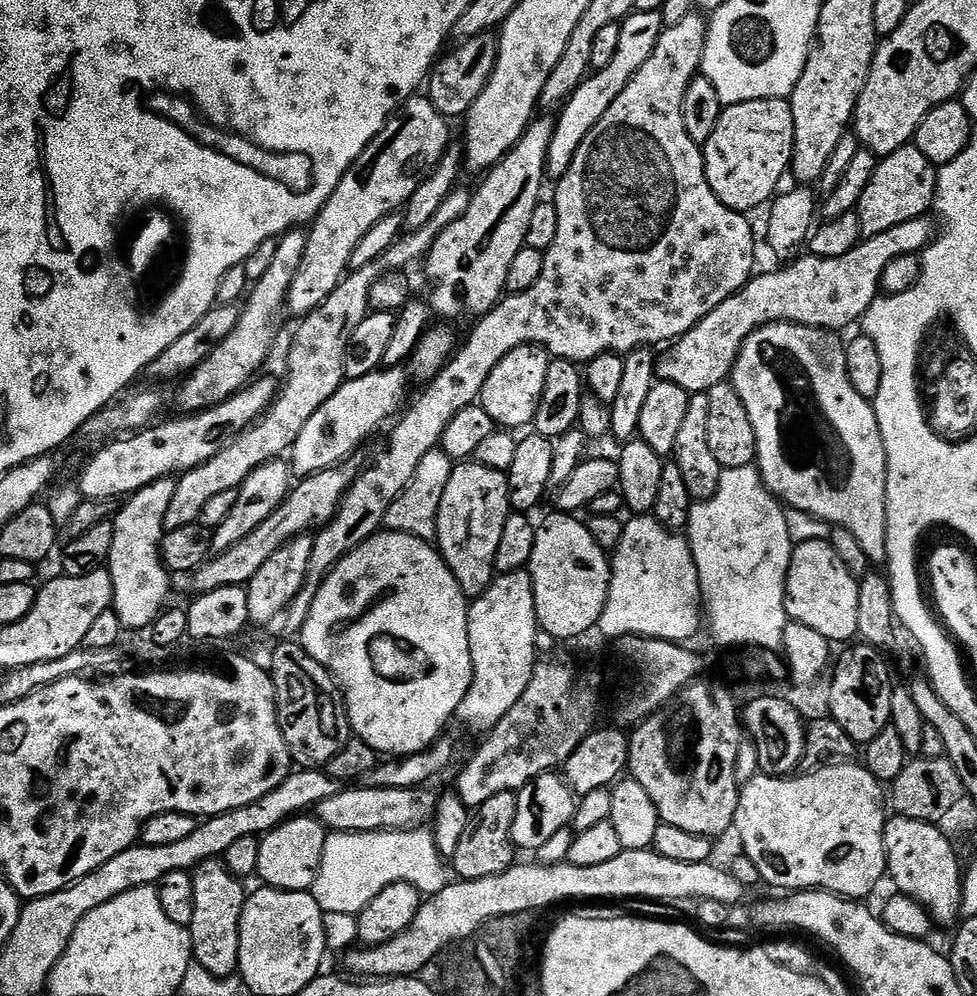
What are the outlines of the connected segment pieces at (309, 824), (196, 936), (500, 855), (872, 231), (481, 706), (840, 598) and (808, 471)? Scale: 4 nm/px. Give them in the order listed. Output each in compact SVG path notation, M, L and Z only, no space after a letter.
M301 814L285 820L274 830L259 837L258 866L259 879L269 888L287 892L306 892L311 890L322 866L322 850L326 846L329 831L312 814Z
M219 859L208 860L195 869L194 918L190 925L192 934L192 958L210 974L232 976L240 967L238 946L240 945L240 919L244 909L246 891L241 877L225 868Z
M516 792L494 794L481 808L475 809L468 821L466 834L462 834L462 842L458 842L458 850L450 858L450 868L459 879L477 880L490 878L494 874L502 874L518 860L518 849L512 843L512 827L516 813Z
M905 146L883 157L874 170L874 178L862 190L862 198L856 207L860 219L860 235L867 238L877 236L886 230L894 230L910 218L925 215L936 199L937 165L932 164L915 146Z
M501 572L482 595L468 605L468 633L472 659L472 685L458 706L456 716L468 728L487 734L526 694L538 662L536 603L532 573Z
M827 539L804 540L792 549L792 561L786 578L786 610L791 623L810 626L829 642L836 640L853 639L858 630L858 590L860 589L857 577L850 574L850 570L842 558L834 550L834 546Z
M767 324L758 329L742 346L742 350L736 359L736 365L732 367L730 383L732 389L742 398L742 406L746 406L746 414L750 414L750 426L754 426L754 438L756 439L755 467L759 468L760 476L764 480L769 492L789 509L797 508L816 520L825 520L828 526L845 528L854 534L862 550L867 554L873 565L883 565L888 559L886 550L886 450L882 442L882 434L878 430L878 418L873 401L862 398L854 386L850 386L850 374L846 370L846 344L839 340L835 331L827 328L811 328L801 324Z

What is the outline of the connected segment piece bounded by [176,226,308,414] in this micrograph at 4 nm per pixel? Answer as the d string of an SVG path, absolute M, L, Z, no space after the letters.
M300 226L279 237L278 250L274 253L274 266L270 266L264 277L251 285L233 332L187 374L184 380L186 382L176 396L181 413L195 414L205 408L213 408L215 404L226 402L261 371L259 368L267 362L268 355L272 352L272 343L280 332L280 311L285 311L290 282L294 282L294 274L298 266L302 266L302 254L306 254L307 241L308 233Z

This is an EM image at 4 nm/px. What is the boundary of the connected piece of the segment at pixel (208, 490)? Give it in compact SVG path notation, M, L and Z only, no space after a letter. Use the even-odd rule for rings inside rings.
M453 190L427 224L421 229L401 235L395 244L391 244L384 251L380 259L349 271L334 290L334 294L330 294L330 298L326 298L320 308L315 308L297 323L300 325L296 328L296 337L293 338L292 349L288 352L288 381L282 384L271 407L251 428L228 441L214 458L210 458L202 466L191 468L176 480L174 498L170 498L170 510L166 510L165 529L178 530L178 526L197 523L210 498L231 488L239 488L251 472L258 470L258 466L281 459L292 449L298 434L302 434L302 426L306 426L306 422L314 418L314 410L327 402L345 381L346 346L350 342L350 334L354 334L354 326L358 326L358 322L362 322L362 318L370 311L370 286L385 270L403 270L408 262L427 257L432 243L436 241L436 235L446 230L450 222L459 220L462 214L466 214L470 196L467 191L460 191Z

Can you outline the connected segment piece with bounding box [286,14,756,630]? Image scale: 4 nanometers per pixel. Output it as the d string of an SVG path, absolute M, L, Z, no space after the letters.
M700 14L682 18L682 22L678 22L678 26L665 28L654 46L654 54L650 54L650 58L646 58L642 70L638 70L638 74L634 74L634 78L630 78L626 90L622 90L622 94L618 94L618 98L614 98L610 110L606 110L606 114L602 114L602 118L594 126L594 130L590 130L590 134L586 134L582 146L578 146L578 150L574 154L572 164L568 167L568 173L559 177L557 183L560 185L556 188L554 203L558 210L558 234L554 238L554 246L550 246L544 253L544 269L541 276L538 277L538 282L534 282L534 286L530 286L530 290L525 292L513 292L505 295L495 308L489 310L486 315L479 317L471 325L471 328L473 327L472 333L465 340L463 337L462 343L453 351L452 359L445 364L435 378L423 385L424 393L416 401L413 399L403 409L399 419L391 425L393 428L388 440L382 441L377 446L376 453L369 460L366 460L366 466L361 467L360 475L346 490L340 502L340 508L336 512L336 517L329 520L323 528L315 533L310 550L308 573L304 579L304 589L288 603L286 609L286 621L288 620L290 627L296 628L296 630L303 629L306 618L310 614L310 606L320 589L320 583L331 574L334 565L346 554L350 554L358 546L362 546L362 542L366 542L384 528L386 510L390 510L390 506L394 506L396 499L406 490L410 478L414 478L414 470L418 470L418 462L422 462L422 458L426 458L426 454L430 454L430 450L440 447L440 438L446 430L446 426L454 418L454 414L458 414L458 410L466 410L466 406L479 401L482 386L486 382L486 378L490 378L490 370L494 370L494 366L498 366L498 362L502 362L502 358L506 358L506 354L510 354L510 350L518 350L518 346L523 344L537 344L539 348L544 348L548 355L553 358L587 362L607 352L627 354L645 346L664 343L667 345L669 342L679 340L695 324L702 322L702 318L706 318L706 314L710 314L710 310L722 306L722 302L726 302L726 298L730 298L752 279L754 275L752 267L756 264L756 240L752 237L752 224L748 221L749 217L745 213L734 211L716 197L704 173L704 153L701 145L694 143L690 134L686 134L686 122L682 122L682 102L686 98L686 90L690 86L690 82L701 71L704 62L704 43L707 37L708 25L705 17Z

